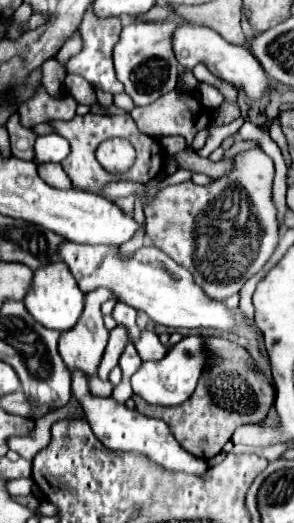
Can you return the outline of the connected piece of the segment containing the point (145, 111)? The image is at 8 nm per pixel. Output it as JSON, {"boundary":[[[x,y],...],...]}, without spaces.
{"boundary":[[[174,89],[148,107],[134,107],[130,115],[142,133],[152,137],[182,135],[188,141],[188,149],[192,149],[190,145],[198,133],[200,111],[202,107],[194,95]]]}

